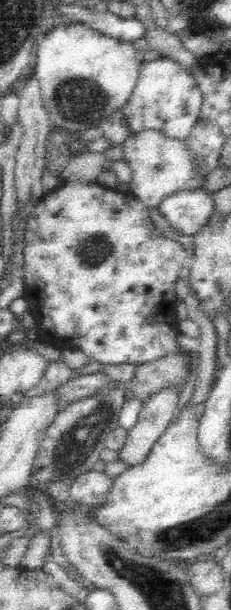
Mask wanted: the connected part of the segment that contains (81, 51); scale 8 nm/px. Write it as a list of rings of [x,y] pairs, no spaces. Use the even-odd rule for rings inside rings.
[[[80,23],[49,26],[46,32],[31,73],[39,82],[41,101],[52,124],[61,130],[96,128],[131,97],[141,67],[140,53],[131,42],[108,37]]]

